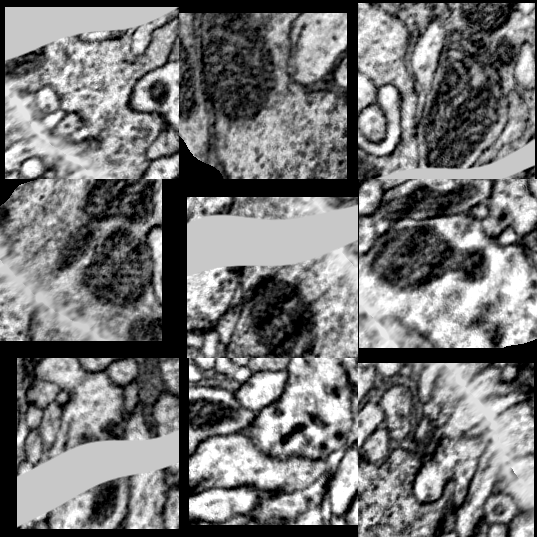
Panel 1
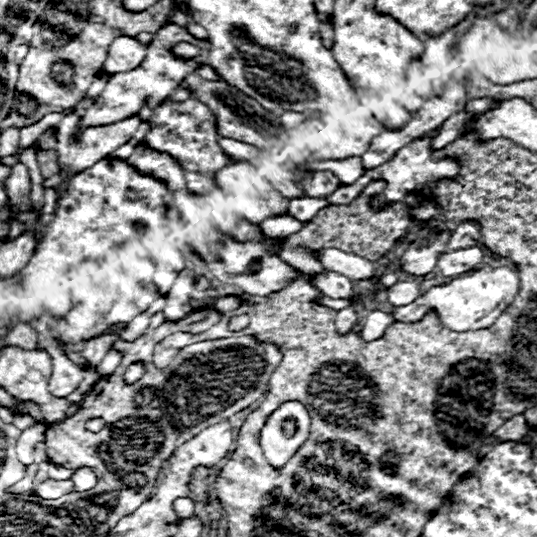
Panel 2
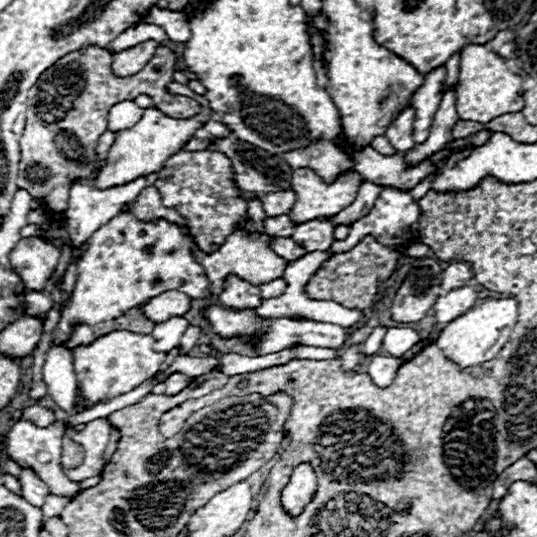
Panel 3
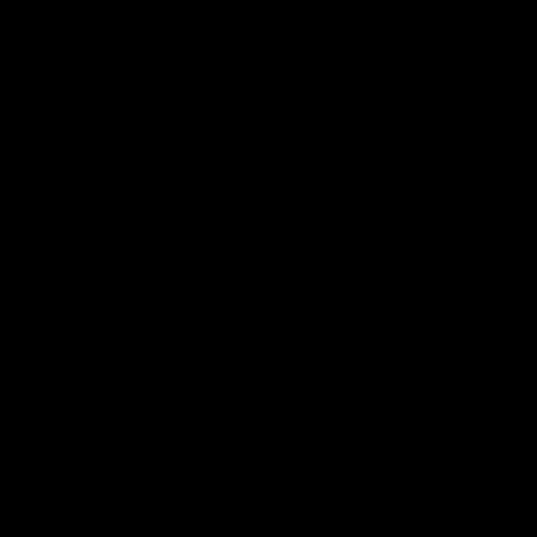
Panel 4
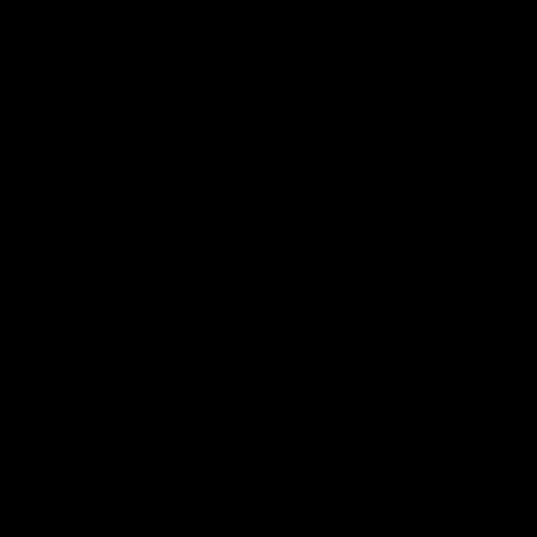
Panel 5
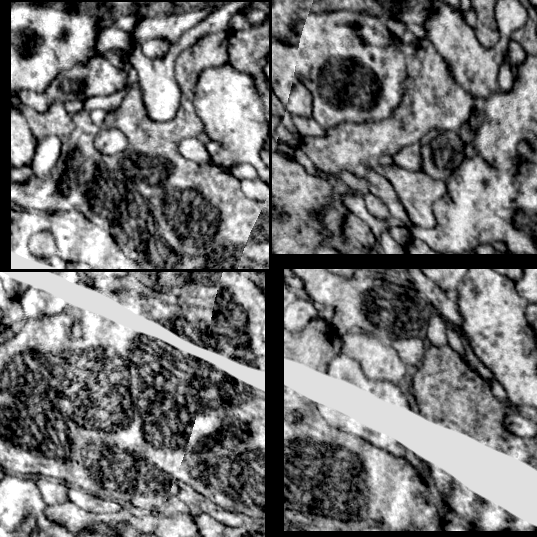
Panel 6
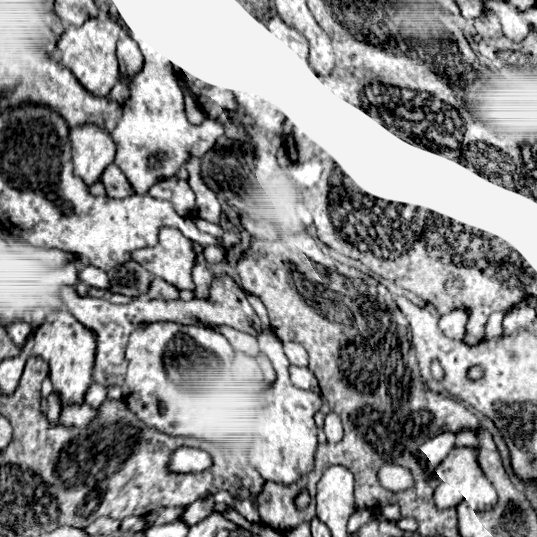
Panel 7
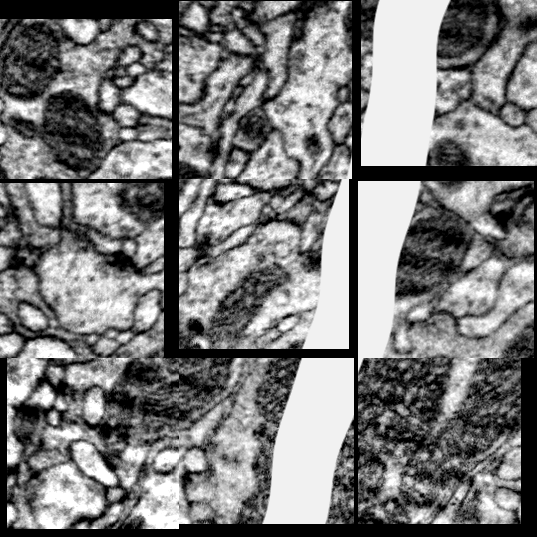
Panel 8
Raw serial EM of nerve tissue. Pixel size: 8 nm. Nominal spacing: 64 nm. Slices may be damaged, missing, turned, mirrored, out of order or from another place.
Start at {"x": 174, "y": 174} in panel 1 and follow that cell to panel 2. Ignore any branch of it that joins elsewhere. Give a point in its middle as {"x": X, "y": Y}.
{"x": 301, "y": 209}

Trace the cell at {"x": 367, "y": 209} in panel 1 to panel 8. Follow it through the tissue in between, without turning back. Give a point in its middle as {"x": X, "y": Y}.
{"x": 237, "y": 160}

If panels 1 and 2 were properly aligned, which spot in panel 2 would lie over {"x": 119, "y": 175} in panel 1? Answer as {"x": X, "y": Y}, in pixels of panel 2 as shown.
{"x": 334, "y": 219}

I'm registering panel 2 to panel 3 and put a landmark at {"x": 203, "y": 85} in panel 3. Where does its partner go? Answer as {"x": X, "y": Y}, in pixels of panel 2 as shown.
{"x": 207, "y": 32}

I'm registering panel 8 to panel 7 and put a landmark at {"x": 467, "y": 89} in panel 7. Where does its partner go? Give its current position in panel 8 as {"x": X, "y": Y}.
{"x": 440, "y": 454}

